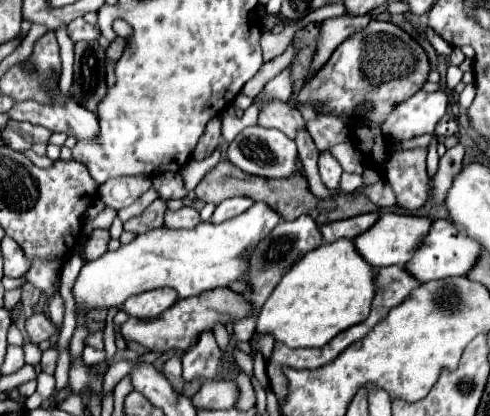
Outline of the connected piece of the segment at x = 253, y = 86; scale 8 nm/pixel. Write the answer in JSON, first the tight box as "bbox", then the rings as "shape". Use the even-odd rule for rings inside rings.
{"bbox":[241,46,294,98],"shape":[[[288,46],[288,50],[286,50],[282,56],[278,56],[276,60],[264,62],[262,68],[258,70],[258,74],[242,88],[241,93],[250,98],[254,98],[254,96],[256,96],[256,94],[258,94],[258,92],[260,92],[274,76],[278,76],[278,74],[290,64],[292,56],[294,56],[294,46]]]}

